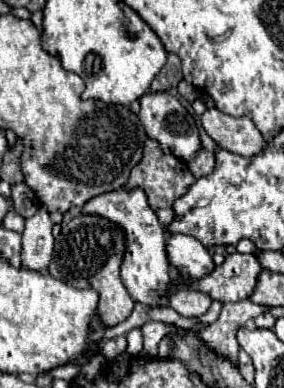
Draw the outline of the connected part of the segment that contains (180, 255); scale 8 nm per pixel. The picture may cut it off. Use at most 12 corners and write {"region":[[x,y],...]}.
{"region":[[188,235],[166,239],[170,269],[200,279],[214,269],[210,251]]}

